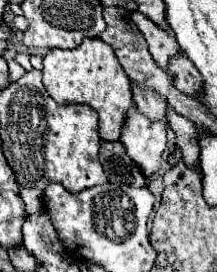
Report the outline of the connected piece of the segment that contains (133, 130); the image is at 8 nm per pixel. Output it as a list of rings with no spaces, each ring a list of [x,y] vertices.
[[[131,108],[121,132],[121,144],[129,158],[137,162],[145,178],[151,180],[159,170],[161,156],[167,148],[167,126],[163,122],[153,122]]]

